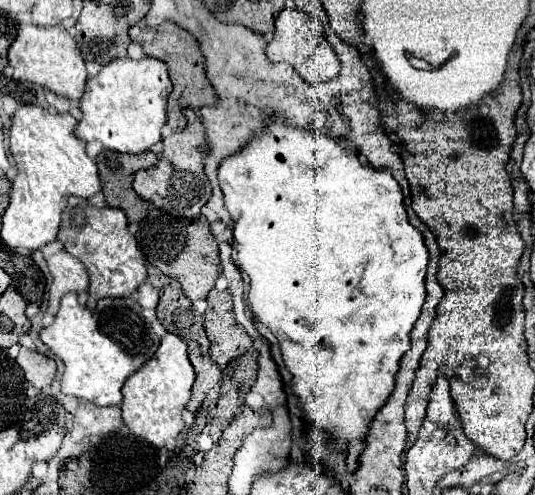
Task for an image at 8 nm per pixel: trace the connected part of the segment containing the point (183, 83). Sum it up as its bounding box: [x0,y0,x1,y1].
[130,23,218,131]

